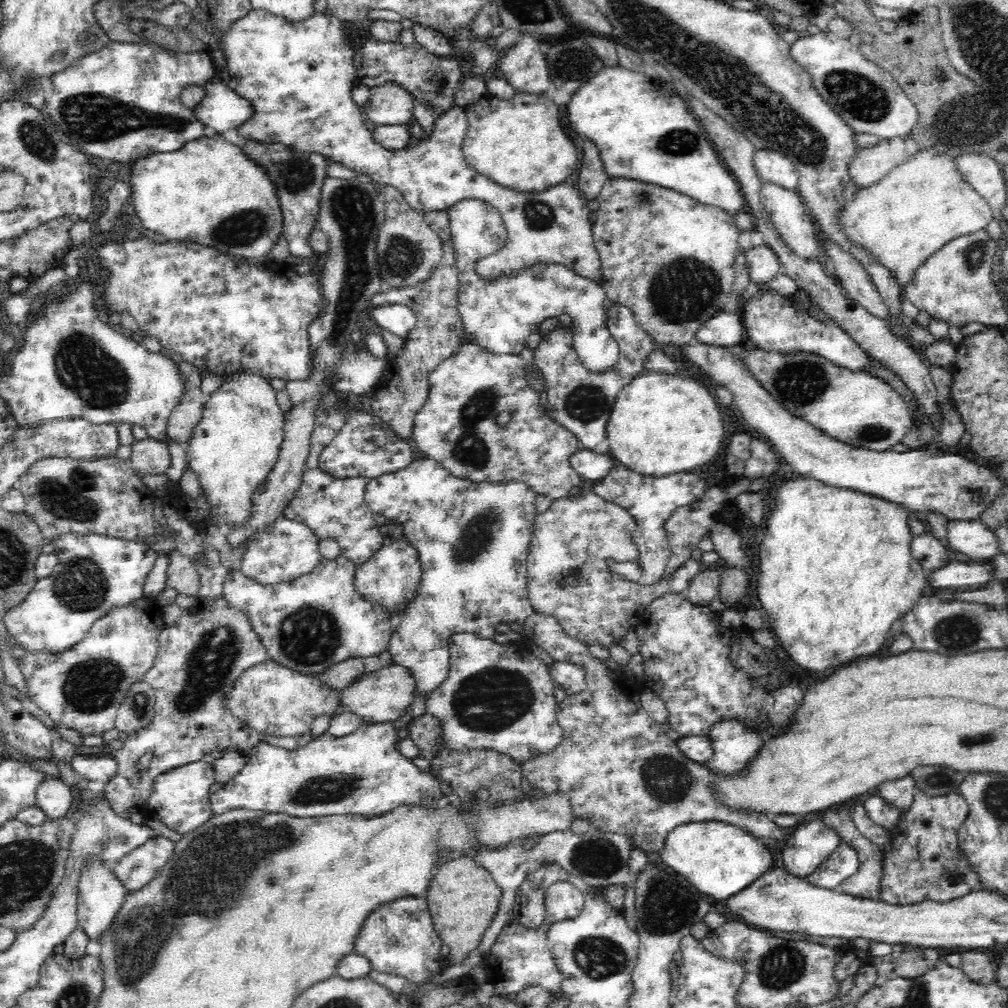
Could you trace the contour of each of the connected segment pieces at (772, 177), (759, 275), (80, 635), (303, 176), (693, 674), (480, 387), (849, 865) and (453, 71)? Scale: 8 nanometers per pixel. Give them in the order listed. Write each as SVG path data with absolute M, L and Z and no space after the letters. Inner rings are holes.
M757 149L754 154L754 168L759 178L774 182L784 188L795 189L800 173L790 157L781 152Z
M768 243L753 246L745 252L745 257L752 282L762 285L769 278L776 276L780 270L780 259Z
M98 533L63 534L53 543L58 564L48 576L38 579L21 601L6 609L3 623L14 642L24 644L28 650L58 654L78 644L102 616L138 604L144 598L146 578L159 555L146 544Z
M245 138L240 146L244 156L264 169L274 185L275 193L283 214L283 232L289 244L290 254L303 259L307 265L316 258L316 253L308 242L308 233L319 220L321 186L329 161L324 155L295 151L282 142L264 142Z
M670 592L655 598L643 610L643 620L637 624L639 638L639 653L644 659L645 669L644 688L652 690L659 696L668 711L668 722L672 730L680 736L708 735L709 728L714 721L734 717L746 721L750 725L760 725L762 732L768 728L776 732L788 720L788 716L798 708L802 700L802 688L785 686L781 691L766 691L758 680L750 680L743 672L738 672L729 659L732 636L726 625L722 623L721 612L710 610L708 605L694 604L688 599L686 592Z
M467 341L461 344L461 347L448 358L445 358L439 365L429 374L430 381L430 392L428 394L428 400L424 403L424 406L420 408L420 412L415 418L414 422L414 435L412 438L412 444L416 450L417 455L422 458L428 458L431 460L436 460L438 463L442 464L446 470L450 471L455 477L461 480L468 480L474 483L487 482L498 482L498 483L508 483L511 481L522 482L527 486L530 486L536 495L548 496L551 500L563 498L568 496L569 491L573 487L580 487L582 484L582 477L572 469L570 465L570 456L573 456L577 451L581 450L580 440L568 429L560 424L557 424L547 407L542 404L544 400L543 394L538 394L530 382L530 371L535 370L531 364L525 362L520 358L520 353L493 353L488 351L488 349L482 347L474 341ZM501 412L510 412L511 419L504 425L500 425L498 421L498 415Z
M842 841L831 855L807 877L807 881L818 888L837 889L837 886L858 872L860 857L854 845Z
M372 36L360 46L360 50L356 50L352 64L356 69L357 83L364 84L368 89L387 83L400 86L408 91L413 102L430 106L436 119L457 105L454 102L455 92L464 78L458 57L432 54L417 41L402 44L399 40L379 41Z

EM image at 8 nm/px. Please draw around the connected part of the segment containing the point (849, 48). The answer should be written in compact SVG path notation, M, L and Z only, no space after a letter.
M831 31L804 34L791 45L792 56L812 73L814 87L857 133L874 134L880 139L910 135L919 112L897 79L884 67L866 59L859 47Z

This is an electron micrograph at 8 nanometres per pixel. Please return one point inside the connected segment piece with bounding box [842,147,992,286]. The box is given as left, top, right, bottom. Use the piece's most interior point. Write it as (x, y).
(920, 205)

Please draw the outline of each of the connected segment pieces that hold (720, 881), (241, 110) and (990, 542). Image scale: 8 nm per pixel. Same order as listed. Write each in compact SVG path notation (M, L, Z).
M718 820L684 823L673 828L664 839L659 856L666 866L684 876L700 892L714 898L730 898L742 888L748 888L759 876L769 870L772 855L760 838L735 824Z
M214 76L210 82L203 85L204 100L194 109L194 115L206 126L212 126L218 133L240 128L242 123L254 116L253 105L246 97L240 96L236 91L227 87L227 83L220 77Z
M948 520L946 544L951 552L961 552L972 560L992 560L1000 552L997 531L982 520Z

